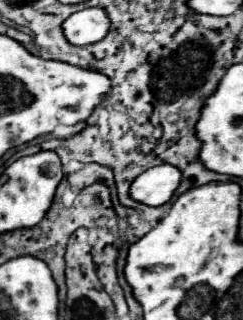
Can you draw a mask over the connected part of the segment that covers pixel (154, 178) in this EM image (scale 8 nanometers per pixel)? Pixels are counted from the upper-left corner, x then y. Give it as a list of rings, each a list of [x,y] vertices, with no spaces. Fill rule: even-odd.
[[[163,163],[141,173],[131,183],[129,193],[135,201],[157,207],[173,197],[179,183],[181,183],[181,171],[169,163]]]

